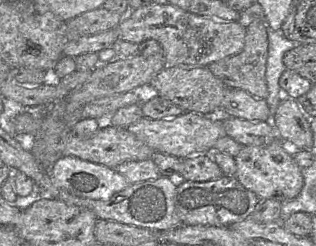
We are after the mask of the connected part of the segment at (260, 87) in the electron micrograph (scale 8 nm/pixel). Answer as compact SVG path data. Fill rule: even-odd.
M254 18L246 28L243 50L231 57L211 63L208 69L228 88L238 88L255 98L266 99L266 64L268 27L263 19Z

